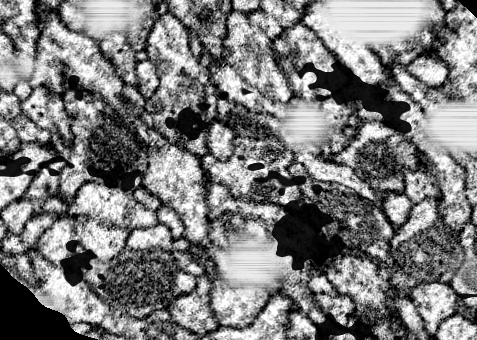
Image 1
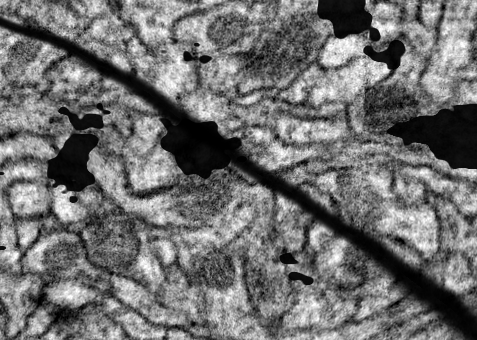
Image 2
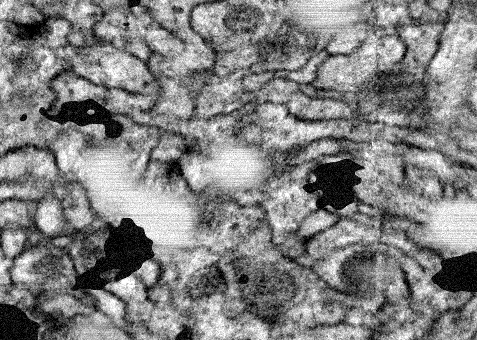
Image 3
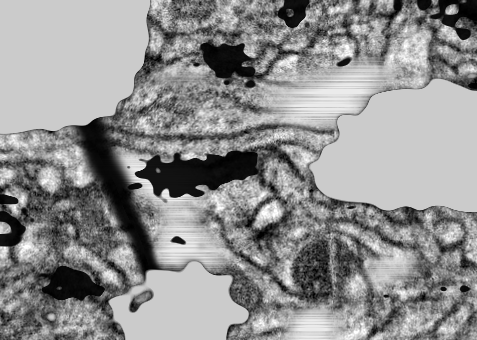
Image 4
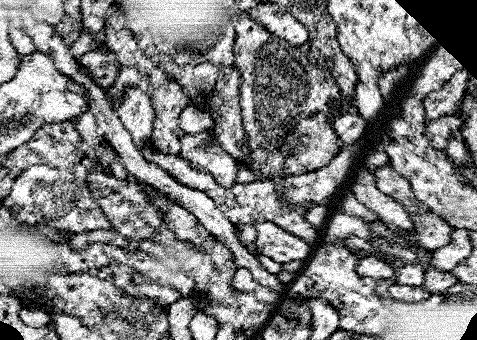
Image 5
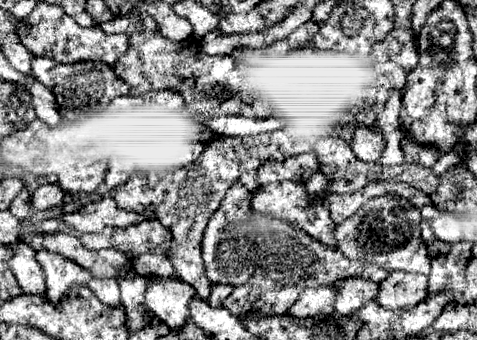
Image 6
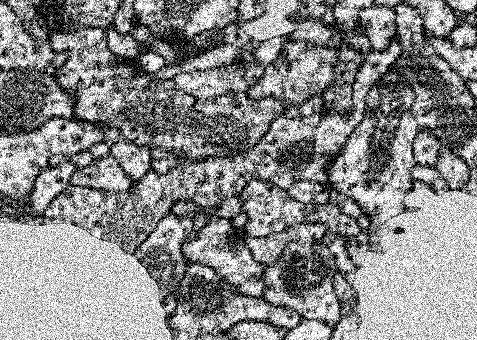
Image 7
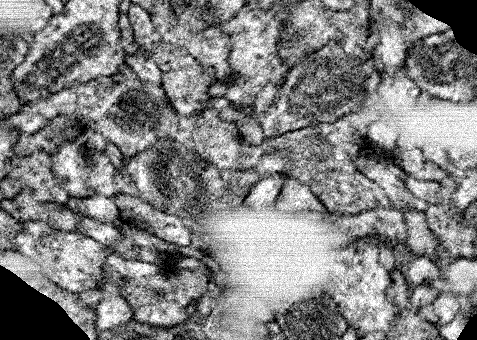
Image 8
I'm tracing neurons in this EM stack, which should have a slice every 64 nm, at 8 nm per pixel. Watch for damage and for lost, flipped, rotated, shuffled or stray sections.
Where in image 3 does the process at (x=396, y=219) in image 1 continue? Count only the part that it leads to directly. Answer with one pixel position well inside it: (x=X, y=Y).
(x=149, y=272)

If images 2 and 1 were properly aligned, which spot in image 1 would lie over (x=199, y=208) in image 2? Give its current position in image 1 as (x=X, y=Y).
(x=350, y=208)

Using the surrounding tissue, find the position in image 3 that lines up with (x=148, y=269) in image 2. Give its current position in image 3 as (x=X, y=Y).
(x=132, y=286)

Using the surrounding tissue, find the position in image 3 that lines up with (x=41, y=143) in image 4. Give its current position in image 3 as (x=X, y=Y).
(x=45, y=178)

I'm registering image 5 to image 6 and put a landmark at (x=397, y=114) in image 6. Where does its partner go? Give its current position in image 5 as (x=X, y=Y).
(x=99, y=105)

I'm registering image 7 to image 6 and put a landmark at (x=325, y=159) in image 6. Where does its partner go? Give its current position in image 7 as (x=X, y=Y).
(x=256, y=196)

